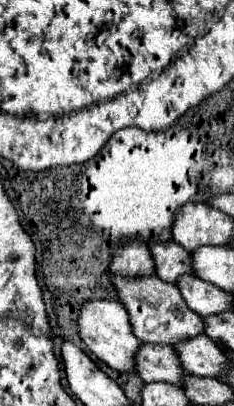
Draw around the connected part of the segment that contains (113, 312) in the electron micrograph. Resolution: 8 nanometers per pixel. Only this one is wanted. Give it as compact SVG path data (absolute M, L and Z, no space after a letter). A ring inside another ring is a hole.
M91 299L83 303L77 317L77 329L81 341L89 347L89 351L103 363L107 363L115 371L133 371L133 355L141 341L133 335L127 311L119 301L105 301L105 299Z

